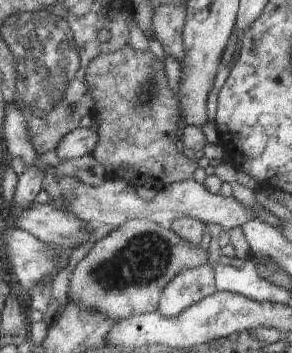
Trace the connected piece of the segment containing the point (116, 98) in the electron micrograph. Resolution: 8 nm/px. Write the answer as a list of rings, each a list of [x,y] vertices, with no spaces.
[[[129,44],[118,50],[105,53],[93,58],[85,71],[85,81],[93,98],[94,120],[99,120],[98,136],[93,157],[104,166],[107,177],[124,179],[134,188],[144,186],[152,181],[157,187],[166,188],[180,181],[189,181],[198,168],[197,160],[188,153],[178,152],[176,147],[178,100],[172,89],[168,87],[168,79],[164,70],[164,63],[155,57],[149,49],[136,50]]]

